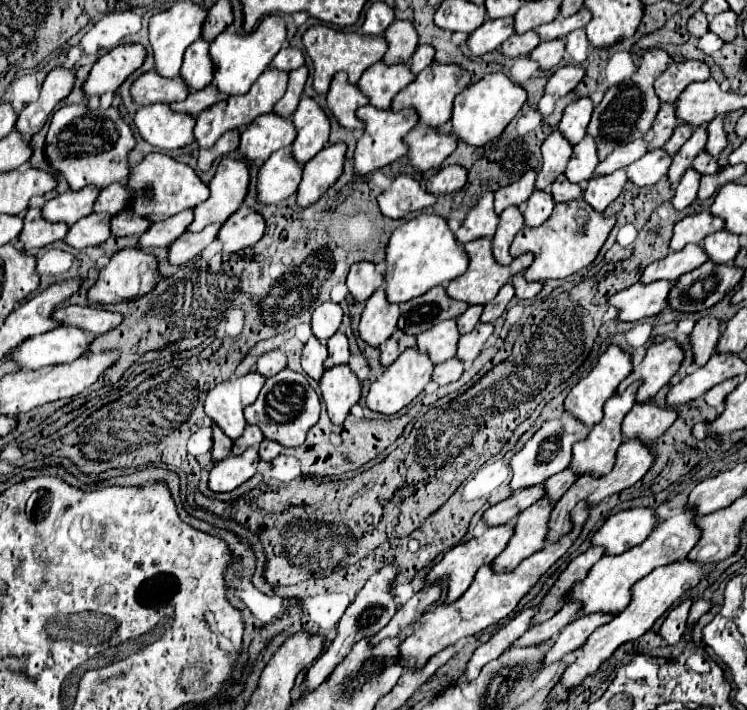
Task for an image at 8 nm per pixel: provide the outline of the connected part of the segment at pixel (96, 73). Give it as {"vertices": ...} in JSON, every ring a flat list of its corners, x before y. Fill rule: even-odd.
{"vertices":[[120,44,98,58,90,70,82,90,88,98,102,96,106,92,116,92,120,84,142,66,146,56,144,46,140,44]]}

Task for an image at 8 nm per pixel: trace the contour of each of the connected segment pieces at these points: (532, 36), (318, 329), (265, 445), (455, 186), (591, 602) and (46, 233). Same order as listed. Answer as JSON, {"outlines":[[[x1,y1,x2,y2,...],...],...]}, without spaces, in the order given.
{"outlines":[[[526,32,526,34,512,34,504,44,502,44,502,54,506,58,520,58,528,56,536,46,540,44,540,38,536,32]],[[324,302,312,314,312,330,322,342,326,342,340,328,342,318,344,318,344,310,340,304]],[[264,438,262,440,262,444,260,444,260,460,264,460,264,462,272,462,280,452,282,452,282,446,276,442,276,440,268,440,268,438]],[[446,166,440,172,436,172,432,178,428,178,426,188,434,196,458,192,466,184,466,174,468,172,462,166]],[[682,512,678,516,672,516,666,522,662,522,660,526,656,526,642,544,622,552,620,556,602,556,590,568,590,572,584,580,578,580,570,588,570,592,564,594,564,604,572,604,572,602,580,604,580,614,602,612,602,614,616,616,618,612,622,612,628,606,632,584,636,584,638,580,648,576,658,566,664,566,664,564,668,566,668,564,684,560,684,556,688,556,688,552,696,546,698,538,700,538,700,530,696,526,692,512]],[[28,208,24,216,24,228,20,232,20,242,24,250,38,250,42,246,48,246,52,242,58,242,66,236,68,226,62,222,46,222,40,214,40,208]]]}

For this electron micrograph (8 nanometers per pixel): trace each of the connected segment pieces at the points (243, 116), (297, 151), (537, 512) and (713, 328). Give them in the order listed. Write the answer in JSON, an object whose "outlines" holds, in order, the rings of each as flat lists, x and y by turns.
{"outlines":[[[268,68,260,74,260,78,252,84,252,88,242,94,242,96,230,96,218,104,214,104,212,108,206,108,204,112,200,112,200,116,196,118,196,126,194,126,194,138,196,138,196,144,200,148,212,148,214,142,228,130,234,130,234,128,246,128,254,118,262,116,262,114,268,114,272,112,274,104,284,96,286,92,286,82,288,82,288,74,286,72,276,72,276,68]],[[304,96,292,114,292,122,298,132,292,144,292,156,300,166,304,166,328,144,330,120,312,98]],[[538,500,516,518,514,534,508,540,508,546,490,564,496,574,512,572,524,558,544,548,546,524,552,508,552,502]],[[700,318,696,322,690,334,690,346,692,346,696,366,702,366,714,354,716,340,720,336,718,328,720,328,720,322,716,318]]]}

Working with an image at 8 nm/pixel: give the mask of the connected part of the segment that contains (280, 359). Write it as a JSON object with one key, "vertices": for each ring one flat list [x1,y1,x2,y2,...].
{"vertices":[[270,350,270,352,262,354,260,360,256,362,256,370,266,378,274,376,282,368,286,368,286,354,282,350]]}

